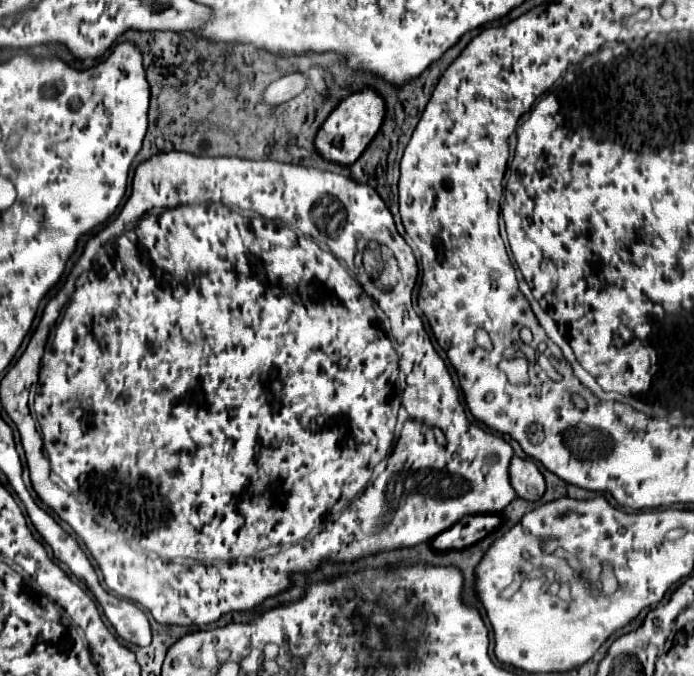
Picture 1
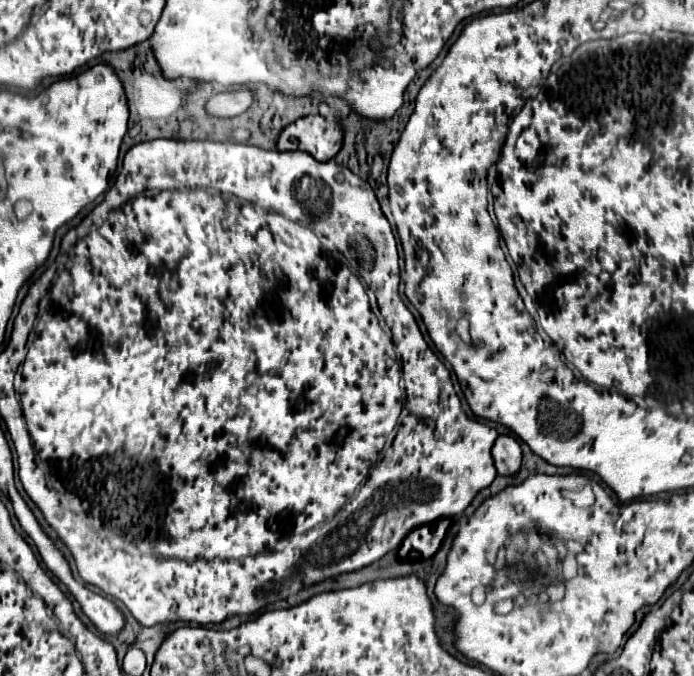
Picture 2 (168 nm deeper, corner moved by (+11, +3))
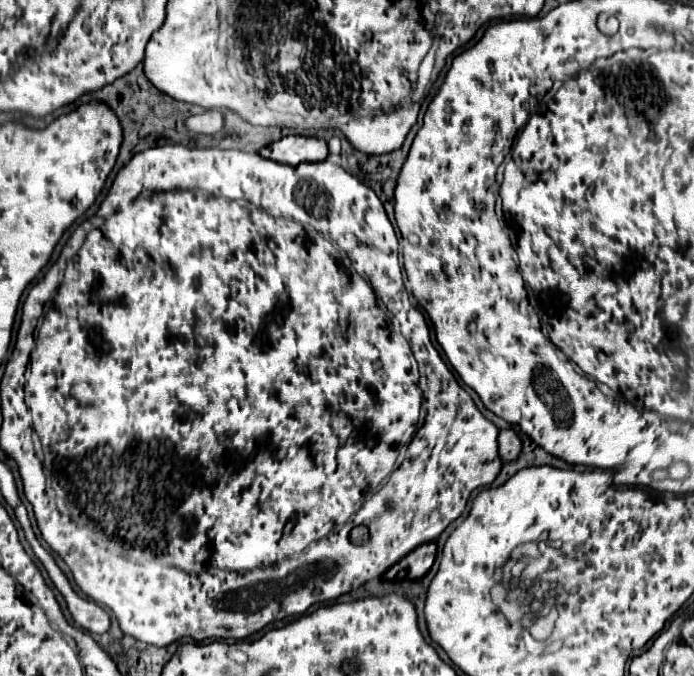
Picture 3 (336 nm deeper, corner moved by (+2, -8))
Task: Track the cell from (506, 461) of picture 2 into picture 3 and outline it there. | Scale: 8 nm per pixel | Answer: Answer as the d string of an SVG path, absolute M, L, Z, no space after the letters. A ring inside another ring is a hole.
M501 429L497 443L499 443L499 455L503 461L513 461L521 451L521 439L513 429Z

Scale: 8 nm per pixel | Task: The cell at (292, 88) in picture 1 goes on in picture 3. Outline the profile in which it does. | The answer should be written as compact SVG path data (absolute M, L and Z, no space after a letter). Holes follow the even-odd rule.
M205 111L201 115L193 115L189 119L185 119L183 123L189 131L193 133L205 133L205 135L213 135L223 127L223 117L217 111Z

